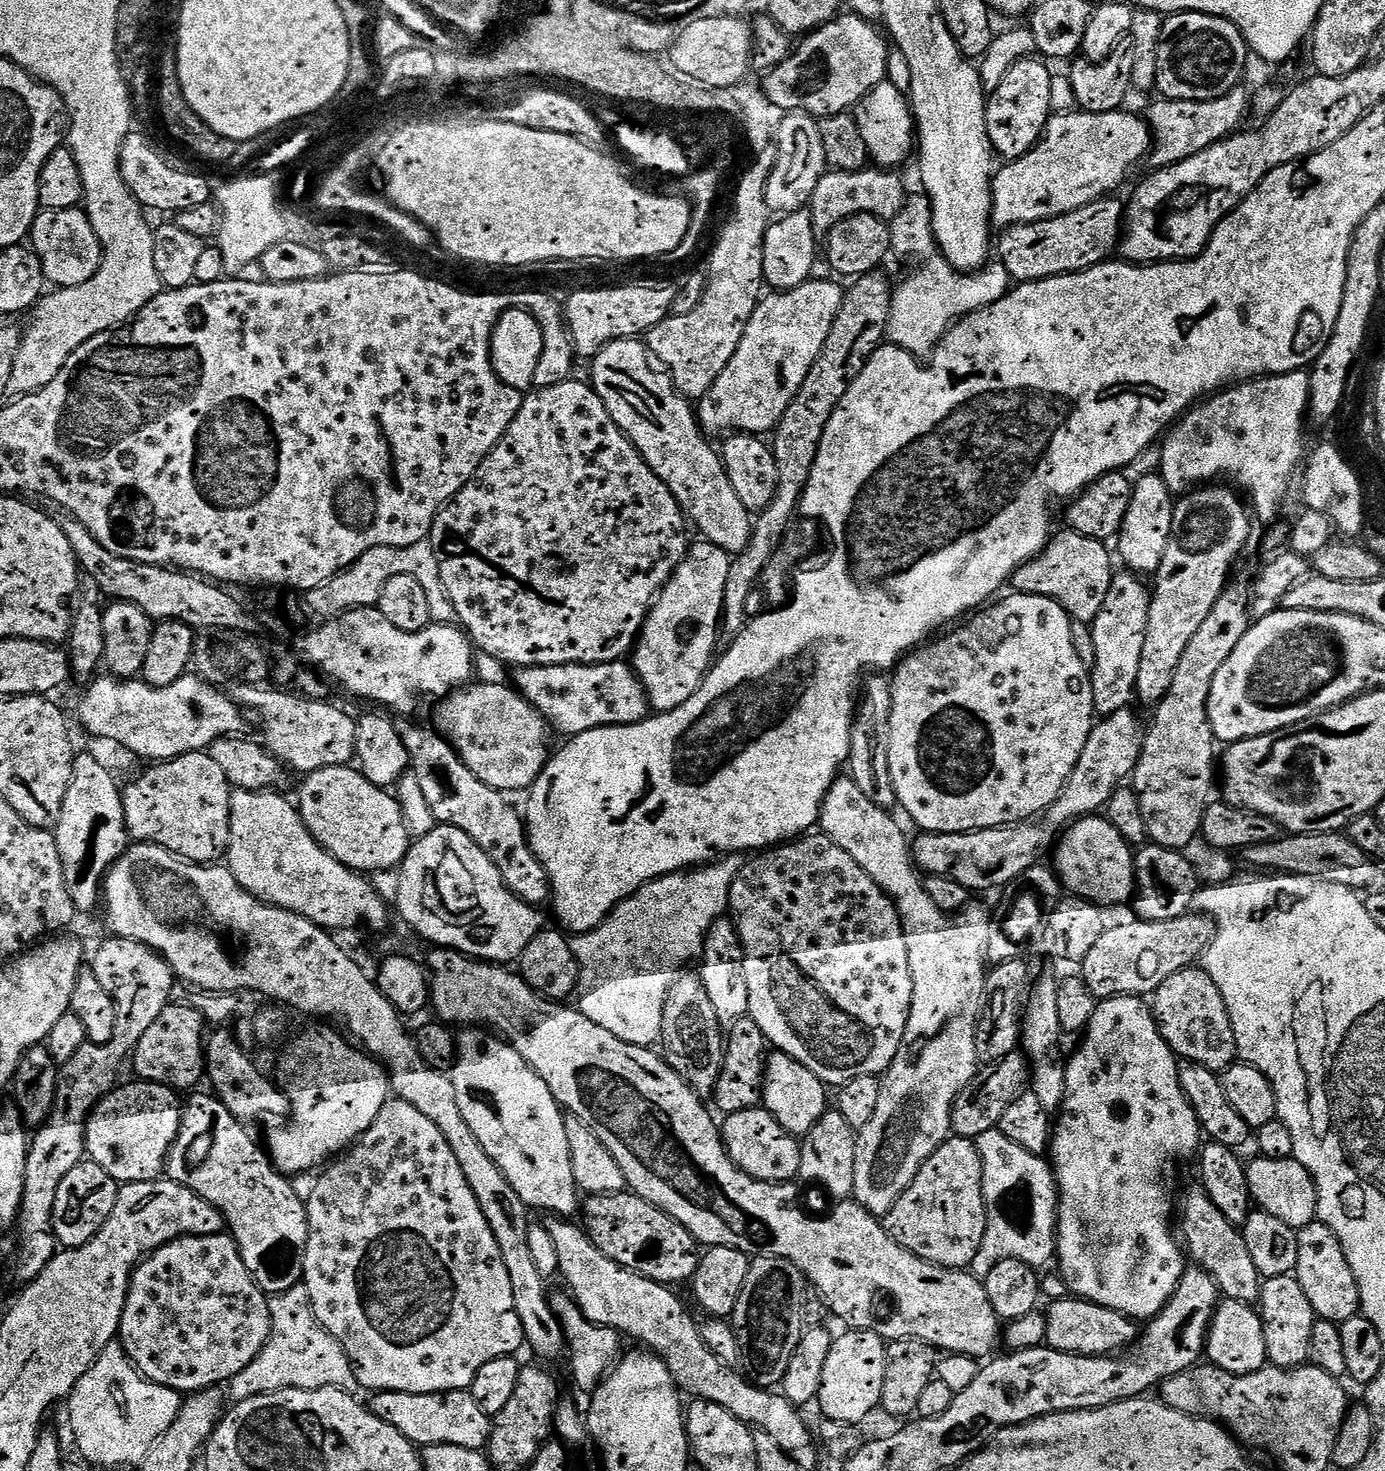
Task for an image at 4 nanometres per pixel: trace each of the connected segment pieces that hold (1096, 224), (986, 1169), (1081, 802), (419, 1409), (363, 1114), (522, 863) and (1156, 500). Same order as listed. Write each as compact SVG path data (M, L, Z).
M1101 198L1058 218L1046 218L1042 222L1015 224L1003 229L1000 235L999 263L1006 266L1013 281L1045 280L1064 276L1067 272L1085 272L1095 264L1105 263L1117 249L1126 219L1123 199Z
M998 1128L978 1136L975 1145L983 1160L983 1196L987 1206L987 1230L979 1253L970 1266L972 1274L986 1277L998 1262L1005 1261L1006 1258L1018 1258L1032 1267L1042 1268L1051 1258L1053 1261L1058 1250L1059 1188L1051 1163L1045 1157L1036 1156L1018 1146Z
M1131 707L1123 708L1112 712L1109 716L1103 717L1099 722L1093 723L1092 733L1070 774L1066 778L1064 789L1060 792L1054 803L1043 813L1031 820L1021 820L1019 824L1003 824L997 828L975 828L973 832L926 832L921 831L917 840L913 839L910 844L912 863L921 873L928 876L949 876L954 882L962 882L962 886L968 888L969 893L988 892L991 888L1003 890L1007 888L1014 878L1026 874L1026 870L1037 867L1040 855L1052 844L1052 839L1077 820L1099 813L1107 809L1110 798L1116 788L1121 787L1131 777L1136 763L1140 757L1140 746L1142 743L1142 724L1132 713Z
M471 1391L435 1392L434 1394L406 1394L378 1392L371 1397L370 1410L417 1446L449 1444L475 1452L487 1449L492 1434L492 1416L478 1406Z
M335 1027L332 1028L308 1028L298 1033L280 1056L280 1069L275 1079L288 1097L290 1119L285 1128L276 1128L269 1134L266 1151L276 1169L285 1174L308 1172L316 1167L319 1169L337 1154L353 1147L364 1132L370 1130L374 1118L378 1118L382 1106L390 1099L388 1073L384 1071L383 1064L345 1039Z
M408 718L395 721L402 746L408 751L411 771L416 771L416 784L420 787L420 796L426 807L432 811L436 824L449 824L462 834L470 834L474 842L498 866L502 882L525 904L533 906L549 903L553 881L542 866L542 862L528 845L528 833L525 821L508 805L509 797L494 786L486 786L466 762L452 749L452 745L439 732L411 724Z
M1159 473L1148 474L1133 485L1130 509L1127 510L1116 537L1116 543L1118 543L1116 552L1124 560L1125 567L1138 574L1155 573L1161 564L1162 554L1165 553L1168 538L1172 533L1174 508L1173 493Z

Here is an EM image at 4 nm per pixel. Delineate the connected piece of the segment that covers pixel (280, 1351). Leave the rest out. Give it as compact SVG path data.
M276 1294L273 1295L269 1299L269 1308L271 1310L271 1318L272 1318L272 1335L268 1337L267 1343L264 1345L263 1350L260 1352L258 1358L254 1360L246 1368L246 1370L242 1370L241 1374L235 1376L235 1378L230 1382L230 1394L232 1397L235 1397L236 1400L248 1399L254 1396L261 1396L263 1393L277 1392L279 1389L286 1388L296 1388L296 1389L322 1389L322 1388L331 1388L331 1387L347 1387L348 1382L351 1383L353 1379L351 1364L349 1362L349 1358L347 1354L344 1352L344 1348L340 1343L332 1335L330 1335L323 1327L320 1326L316 1321L316 1317L314 1316L312 1310L309 1308L307 1303L307 1297L305 1295L300 1294L300 1297L296 1298L294 1294Z

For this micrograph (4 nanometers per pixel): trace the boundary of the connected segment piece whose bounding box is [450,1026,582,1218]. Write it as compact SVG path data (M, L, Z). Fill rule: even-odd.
M468 1026L459 1033L456 1064L450 1075L454 1082L454 1094L458 1094L462 1118L466 1118L466 1126L474 1130L474 1138L478 1138L482 1150L486 1150L486 1154L490 1154L490 1158L503 1170L504 1177L508 1179L510 1186L514 1186L518 1198L522 1198L529 1209L541 1208L548 1212L544 1214L555 1214L560 1218L575 1217L582 1200L574 1178L570 1142L566 1140L565 1113L554 1094L550 1094L550 1086L546 1086L546 1082L538 1078L526 1058L522 1058L522 1054L518 1054L518 1050L514 1050L514 1046L495 1031Z

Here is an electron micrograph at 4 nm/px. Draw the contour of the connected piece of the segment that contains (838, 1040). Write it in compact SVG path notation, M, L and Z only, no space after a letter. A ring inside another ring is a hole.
M823 834L808 835L801 835L791 842L781 843L753 855L756 857L749 864L747 861L734 878L728 902L731 919L740 932L740 941L744 947L746 987L750 993L748 1015L754 1022L758 1022L758 1030L762 1030L775 1051L785 1052L790 1058L802 1062L802 1066L806 1066L806 1070L814 1073L824 1085L839 1086L859 1076L880 1076L894 1062L902 1046L912 1005L910 958L906 950L904 925L900 922L900 914L892 899L873 882L866 870L862 870L862 866L858 866L858 862L854 862L854 858L850 858L850 854L846 854L846 850L842 850L842 846L838 846L838 842Z

